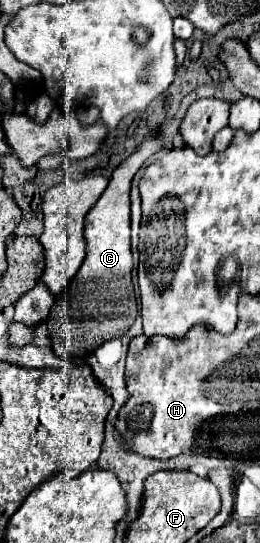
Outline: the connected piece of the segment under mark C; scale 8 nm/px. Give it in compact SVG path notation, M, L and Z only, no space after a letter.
M149 136L147 140L143 140L143 144L117 166L117 170L109 178L109 186L97 200L97 206L93 206L85 216L85 260L77 276L71 280L71 286L67 286L67 294L55 296L47 318L51 350L65 362L95 352L103 342L121 338L137 318L139 308L131 280L133 258L129 240L129 186L135 172L149 156L153 156L161 148L161 144L161 136Z

